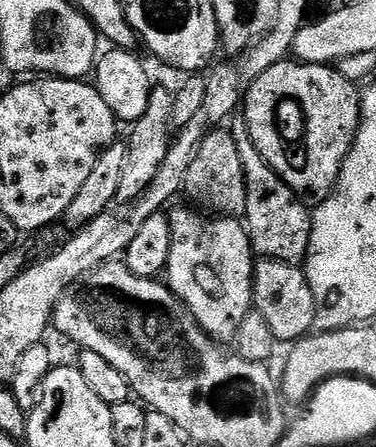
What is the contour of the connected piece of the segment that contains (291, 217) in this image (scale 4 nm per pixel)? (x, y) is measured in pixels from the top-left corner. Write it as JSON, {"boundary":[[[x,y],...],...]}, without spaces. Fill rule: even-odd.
{"boundary":[[[234,118],[232,123],[231,132],[238,145],[239,160],[242,162],[246,185],[246,211],[243,222],[245,230],[249,232],[249,240],[254,252],[261,259],[300,264],[309,254],[311,225],[313,224],[310,208],[302,203],[299,196],[283,182],[281,175],[275,173],[271,165],[267,165],[263,153],[255,149],[244,118]]]}

